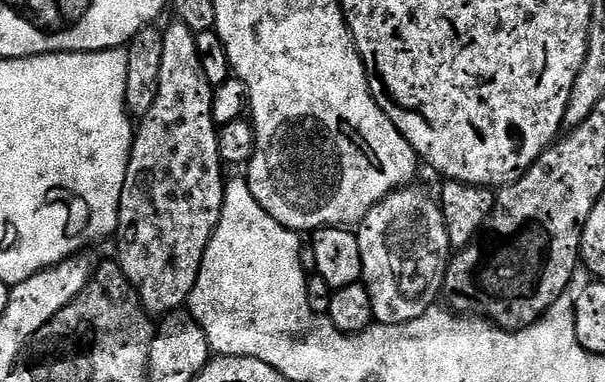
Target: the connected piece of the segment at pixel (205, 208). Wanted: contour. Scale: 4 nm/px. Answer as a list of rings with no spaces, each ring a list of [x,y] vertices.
[[[173,22],[173,25],[163,32],[163,66],[159,70],[159,94],[155,98],[155,106],[147,110],[147,114],[140,117],[135,128],[133,137],[133,149],[129,155],[129,165],[127,166],[127,178],[123,186],[121,195],[121,209],[117,215],[117,230],[115,241],[117,240],[116,263],[121,266],[121,273],[127,277],[133,289],[137,291],[137,296],[141,300],[141,307],[154,317],[161,318],[171,312],[176,312],[188,301],[191,290],[197,281],[197,275],[203,262],[203,254],[213,237],[213,231],[217,229],[217,223],[223,210],[223,198],[225,197],[226,173],[221,173],[223,165],[223,153],[219,139],[219,125],[213,119],[213,90],[214,85],[209,83],[209,79],[203,74],[201,63],[199,62],[199,50],[197,49],[197,33],[193,32],[183,23]]]

